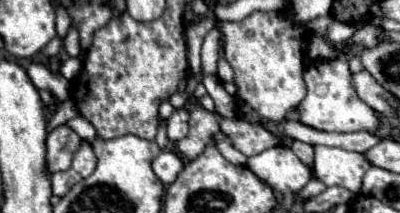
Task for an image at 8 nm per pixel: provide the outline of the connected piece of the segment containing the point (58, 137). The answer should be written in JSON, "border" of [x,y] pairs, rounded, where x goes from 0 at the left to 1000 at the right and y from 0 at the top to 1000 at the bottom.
{"border":[[[163,587],[138,596],[123,643],[118,643],[118,775],[123,803],[168,803],[168,784],[178,784],[178,746],[188,728],[188,709],[203,690],[208,653],[168,606]]]}

